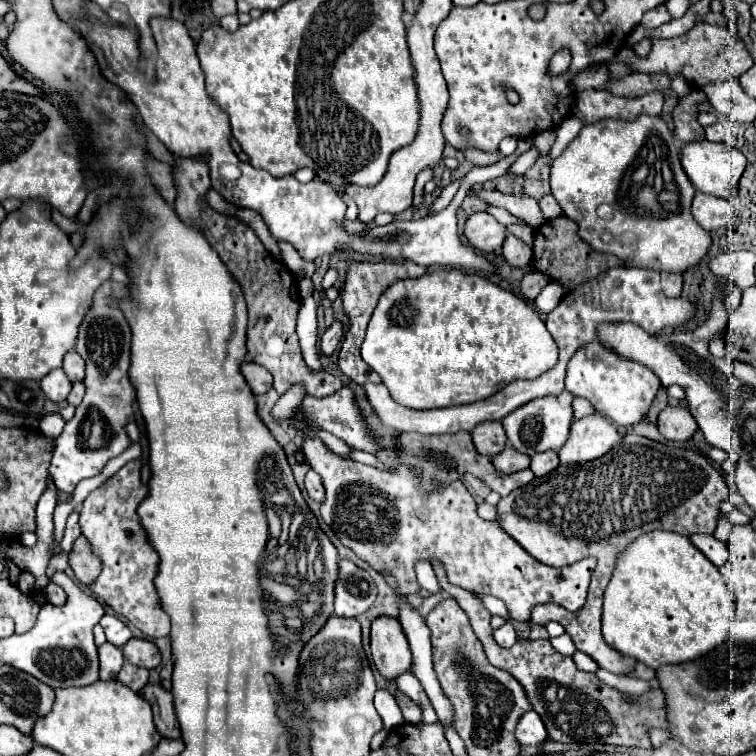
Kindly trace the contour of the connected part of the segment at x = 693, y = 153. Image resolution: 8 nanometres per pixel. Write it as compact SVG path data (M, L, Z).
M710 140L688 142L680 150L680 160L682 160L684 172L688 174L688 178L696 190L710 194L710 196L726 198L726 200L734 200L738 196L738 180L746 166L746 156L738 148L732 148L728 144L710 142Z

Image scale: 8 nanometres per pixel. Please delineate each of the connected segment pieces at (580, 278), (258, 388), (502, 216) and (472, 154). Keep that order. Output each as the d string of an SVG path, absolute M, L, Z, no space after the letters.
M558 216L558 218L548 220L548 222L544 222L542 226L536 228L536 234L534 234L532 272L544 274L548 280L558 282L568 292L570 292L570 288L576 288L578 284L582 284L586 278L596 276L598 272L603 272L608 268L621 265L624 265L624 262L617 257L598 253L592 250L592 248L588 248L580 240L576 224L570 218L566 218L566 216Z
M244 362L242 364L242 374L246 378L246 382L252 386L252 392L254 394L264 394L272 388L272 374L264 368L264 366L258 366L258 364L252 364L252 362Z
M489 205L486 209L487 212L490 212L502 226L512 226L512 224L526 224L524 220L520 220L520 218L516 218L516 216L512 216L508 210L504 210L504 208L498 208L498 206Z
M470 148L470 150L464 150L464 156L468 158L468 160L472 160L474 164L478 164L478 166L490 166L490 164L494 164L498 158L500 158L500 152L480 152L480 150L474 150L474 148Z

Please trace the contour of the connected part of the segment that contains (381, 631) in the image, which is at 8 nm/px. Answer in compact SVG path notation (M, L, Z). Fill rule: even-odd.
M380 616L372 624L372 660L386 680L410 670L412 654L396 618Z

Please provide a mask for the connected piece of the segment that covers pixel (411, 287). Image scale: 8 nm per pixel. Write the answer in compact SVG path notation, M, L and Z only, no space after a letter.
M436 270L414 280L398 280L380 296L362 344L362 358L380 374L396 402L406 408L430 410L478 402L512 380L538 378L558 362L558 348L540 314L516 294L478 274Z

